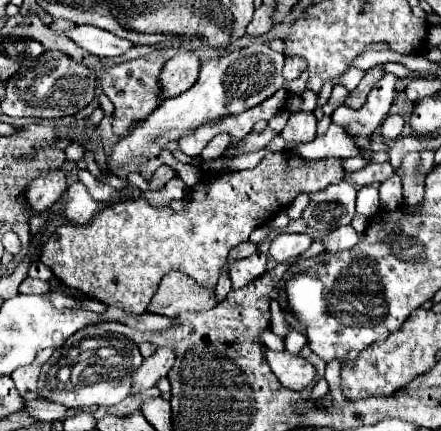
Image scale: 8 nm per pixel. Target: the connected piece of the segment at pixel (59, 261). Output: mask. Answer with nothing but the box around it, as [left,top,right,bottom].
[40,151,346,315]

